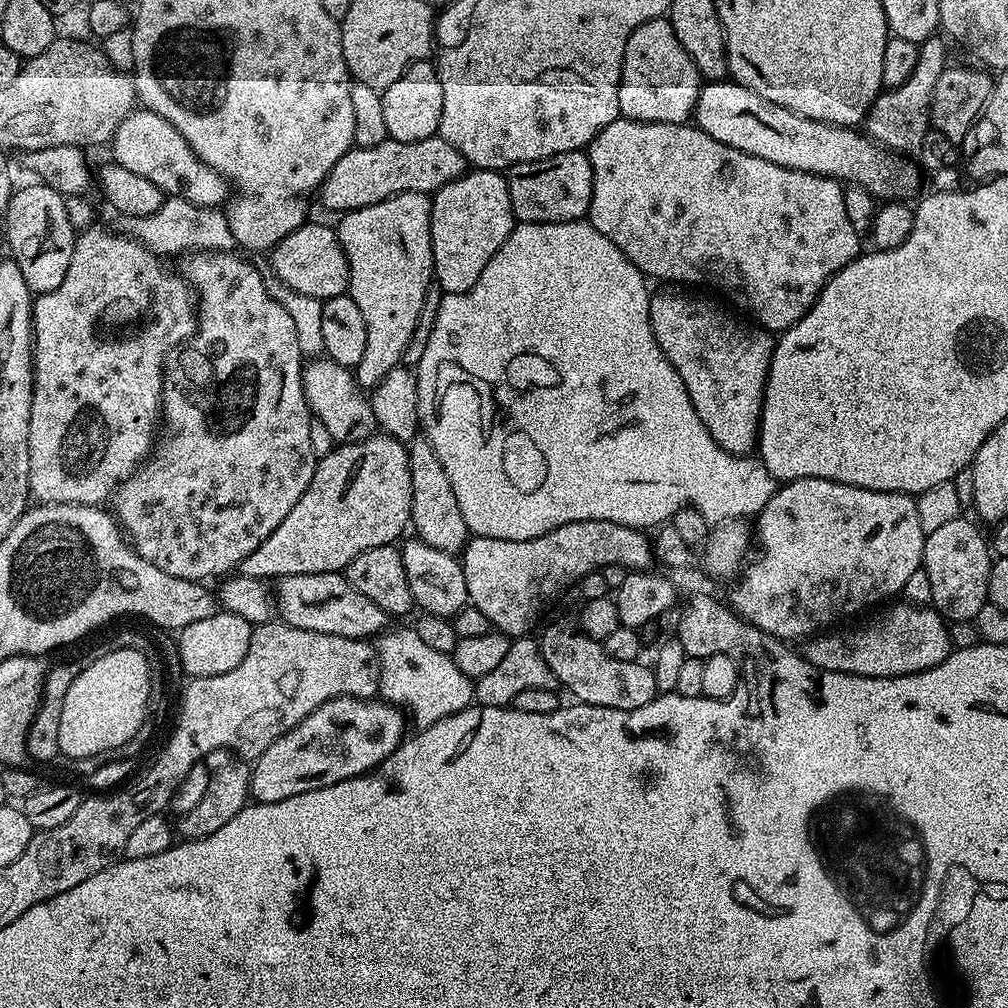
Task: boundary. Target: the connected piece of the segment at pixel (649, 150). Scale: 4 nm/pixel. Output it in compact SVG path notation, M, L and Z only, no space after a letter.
M623 118L610 122L606 130L593 138L588 145L588 157L594 174L594 190L590 198L590 210L586 217L587 223L598 230L598 234L606 234L622 254L645 277L656 280L669 280L672 286L692 286L688 284L709 284L717 288L724 296L729 296L744 312L753 316L759 327L773 333L782 334L792 328L810 310L818 294L826 286L826 282L842 266L861 255L861 233L850 226L850 217L846 214L844 201L845 185L829 176L819 176L813 172L794 170L786 166L774 166L774 162L766 162L766 158L754 158L750 154L742 154L742 150L734 150L706 134L702 129L687 124L663 124L662 122L642 122L641 120L625 120Z

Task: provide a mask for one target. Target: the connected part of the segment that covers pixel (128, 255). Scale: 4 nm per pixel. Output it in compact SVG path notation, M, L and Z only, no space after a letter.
M91 226L81 231L77 235L74 254L70 258L70 270L66 270L66 278L62 278L62 286L58 286L58 290L39 293L32 305L32 409L28 439L30 446L28 490L35 499L37 496L40 504L103 505L105 503L103 500L107 496L109 499L116 489L148 459L158 436L158 425L162 420L166 361L173 350L179 349L196 333L198 308L194 303L194 293L188 281L179 271L171 272L164 265L167 263L144 244L139 244L129 236L109 228Z

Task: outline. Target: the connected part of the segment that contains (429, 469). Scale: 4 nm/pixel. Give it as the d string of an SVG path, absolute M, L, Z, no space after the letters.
M417 438L407 445L410 458L410 482L412 483L412 519L411 527L416 527L415 535L434 550L463 553L470 533L466 526L466 518L462 518L462 510L458 510L458 498L454 498L454 486L450 486L450 478L446 478L446 470L442 470L442 462L434 452L434 446L423 438Z

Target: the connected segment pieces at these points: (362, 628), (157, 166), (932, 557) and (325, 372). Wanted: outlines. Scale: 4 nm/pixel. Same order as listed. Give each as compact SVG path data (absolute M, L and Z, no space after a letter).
M344 572L285 576L277 584L280 585L274 588L275 611L283 623L298 630L334 634L351 640L368 640L379 637L389 627L388 613L382 610L382 606L370 602L366 594L354 590Z
M137 107L129 116L124 118L118 130L112 135L110 149L111 159L133 174L142 174L142 178L150 178L154 186L164 191L165 197L181 196L183 200L189 200L200 204L204 208L214 208L223 205L230 196L230 184L222 174L218 174L206 162L194 154L194 150L162 118L162 114L154 114L149 108Z
M967 518L945 522L938 530L927 533L922 567L926 570L926 578L930 578L935 610L949 621L975 621L979 610L988 603L988 579L993 559L985 533L983 536Z
M327 358L305 363L304 397L313 417L320 420L326 430L330 430L330 438L337 445L362 442L377 431L369 397L365 389L357 384L353 369L338 366Z

